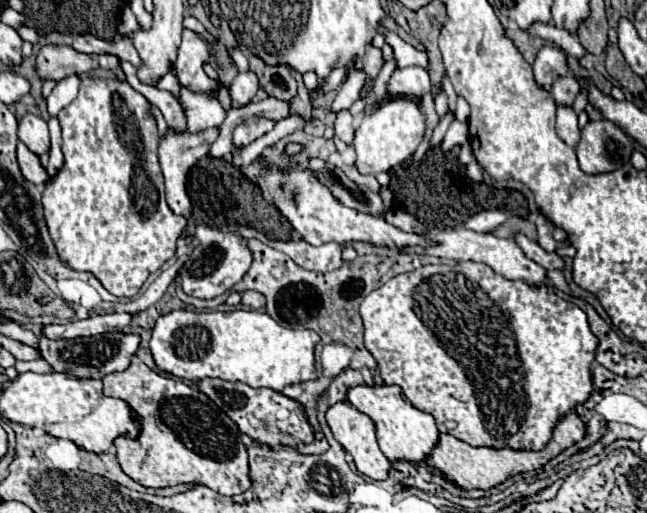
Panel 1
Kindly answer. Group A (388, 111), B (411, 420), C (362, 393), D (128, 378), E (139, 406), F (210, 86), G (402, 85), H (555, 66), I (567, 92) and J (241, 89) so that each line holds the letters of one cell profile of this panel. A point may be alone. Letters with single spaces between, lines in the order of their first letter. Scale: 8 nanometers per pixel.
A
B C
D E
F
G
H
I
J

